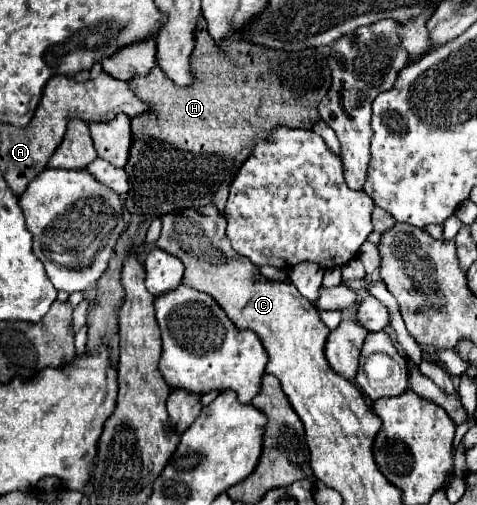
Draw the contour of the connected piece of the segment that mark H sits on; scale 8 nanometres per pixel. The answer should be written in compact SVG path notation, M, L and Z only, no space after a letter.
M200 16L194 32L194 52L190 56L190 72L194 74L190 86L174 84L170 78L166 78L158 64L150 70L150 74L128 80L130 90L134 90L138 98L150 102L152 106L152 110L146 110L146 114L132 118L130 126L134 138L128 164L124 166L130 178L126 210L132 214L132 222L128 226L128 234L136 240L134 244L144 240L150 222L162 214L190 206L202 208L210 202L216 204L218 210L224 210L230 182L264 132L272 130L274 126L310 130L310 126L320 120L316 106L326 96L330 86L330 70L326 66L328 52L330 46L300 52L266 50L246 40L226 40L222 46L218 46L218 42L214 42L214 38L208 34L206 20Z

